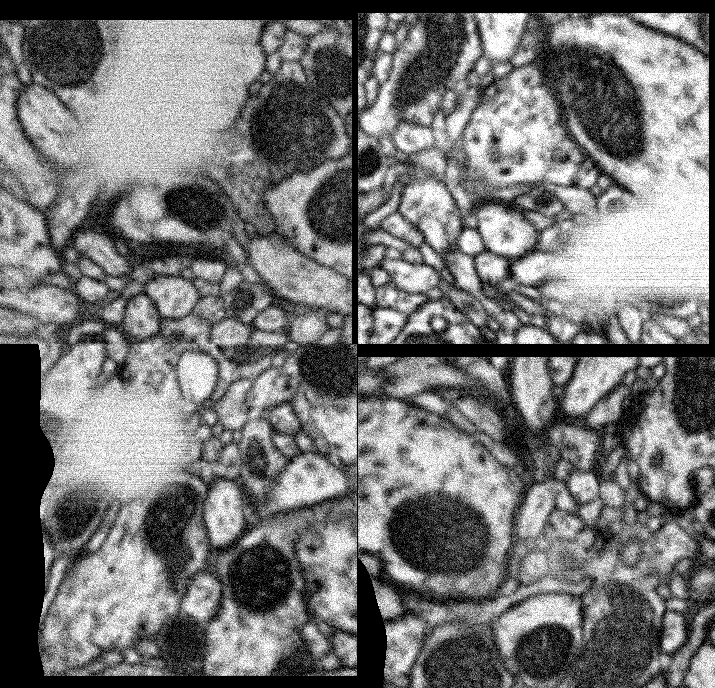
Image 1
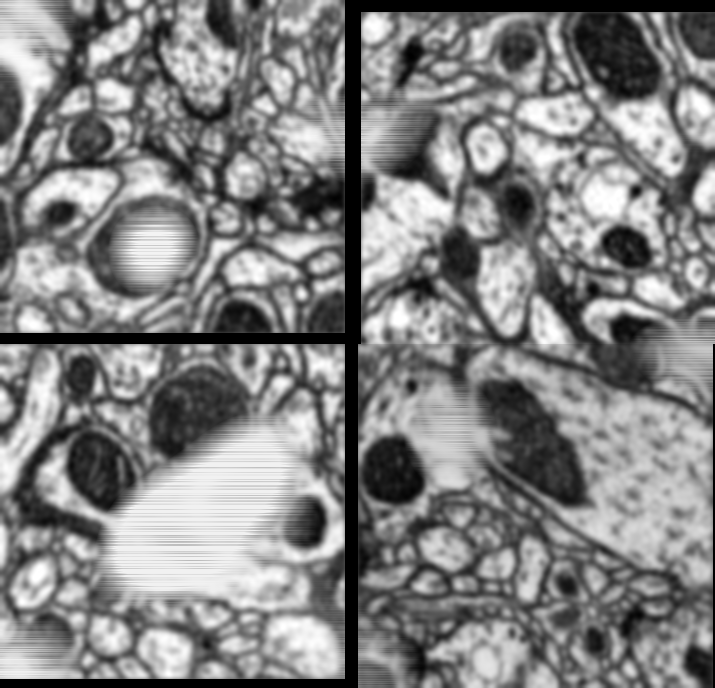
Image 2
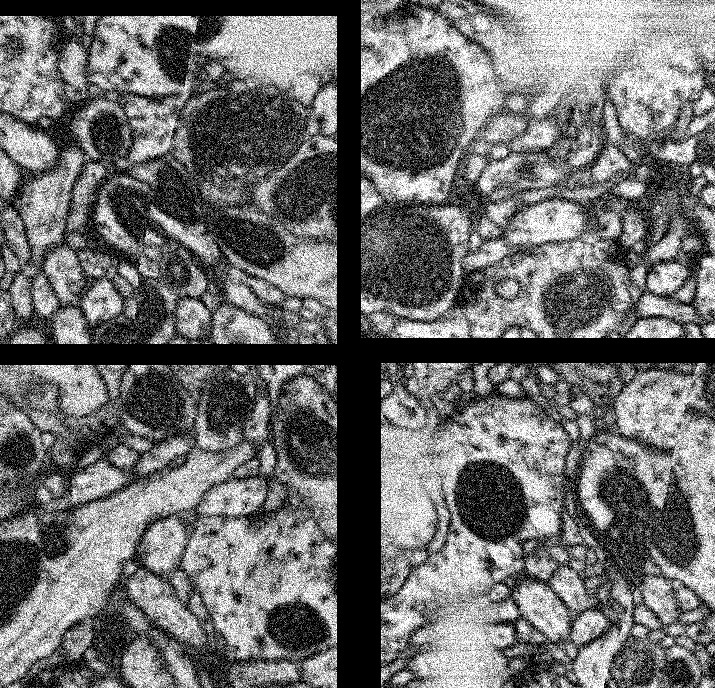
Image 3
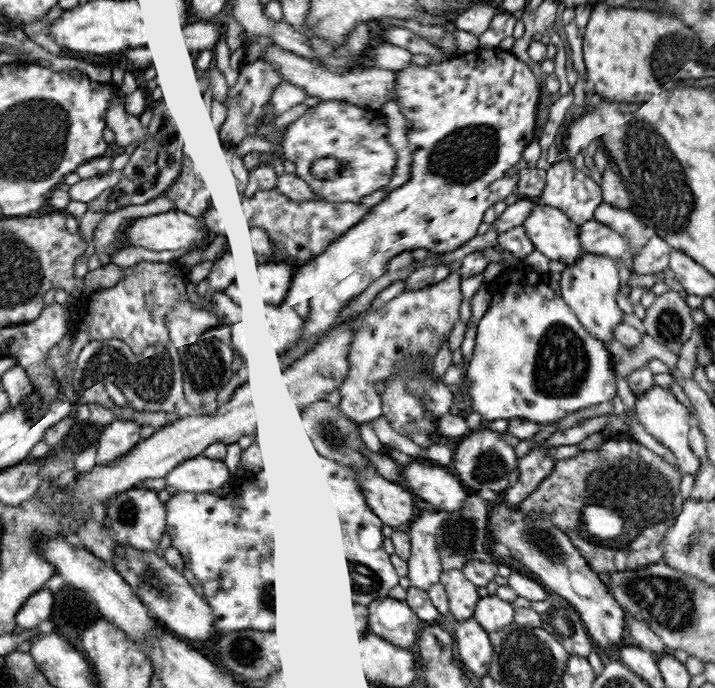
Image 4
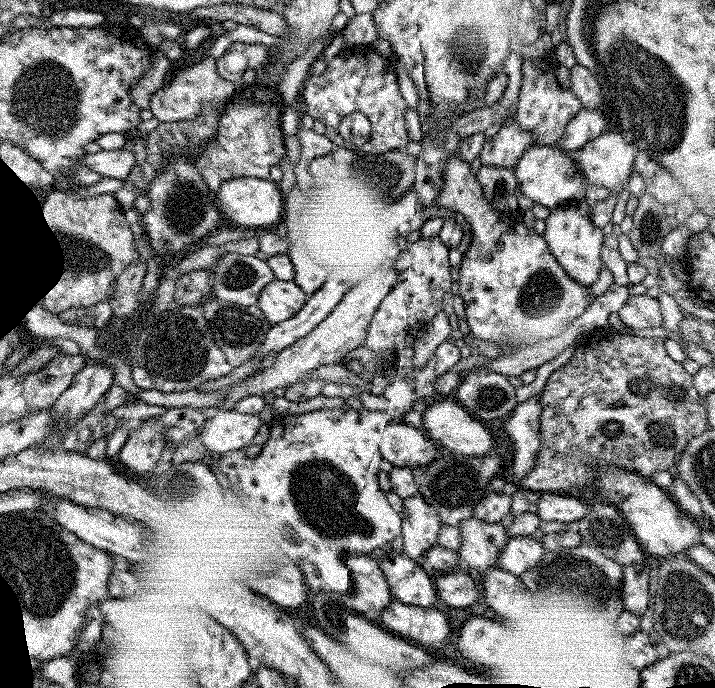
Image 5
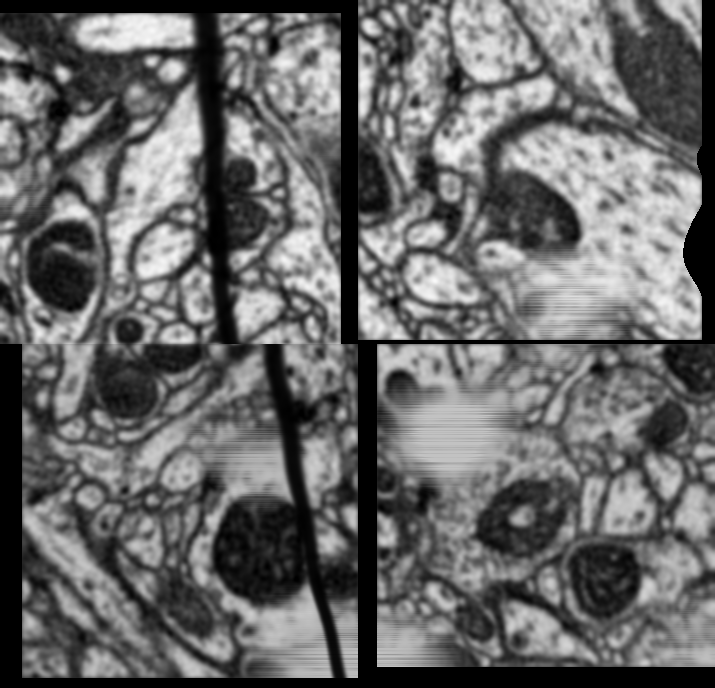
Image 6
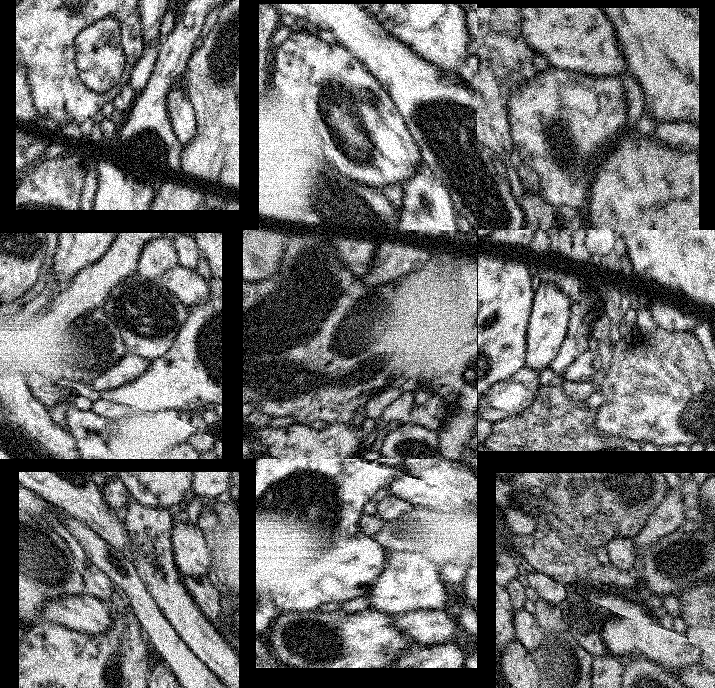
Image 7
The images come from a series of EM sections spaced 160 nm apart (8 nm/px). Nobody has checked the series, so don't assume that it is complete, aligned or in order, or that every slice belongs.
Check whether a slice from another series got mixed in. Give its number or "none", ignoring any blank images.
none

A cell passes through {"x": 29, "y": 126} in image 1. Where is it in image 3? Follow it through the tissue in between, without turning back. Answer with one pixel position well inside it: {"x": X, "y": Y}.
{"x": 29, "y": 147}

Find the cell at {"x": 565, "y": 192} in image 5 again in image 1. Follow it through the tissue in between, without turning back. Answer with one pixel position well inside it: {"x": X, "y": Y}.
{"x": 505, "y": 234}

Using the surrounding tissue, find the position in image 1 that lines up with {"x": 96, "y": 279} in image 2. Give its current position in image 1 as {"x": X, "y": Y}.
{"x": 222, "y": 344}

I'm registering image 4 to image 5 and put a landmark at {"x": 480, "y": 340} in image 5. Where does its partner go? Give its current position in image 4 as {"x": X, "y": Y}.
{"x": 484, "y": 413}

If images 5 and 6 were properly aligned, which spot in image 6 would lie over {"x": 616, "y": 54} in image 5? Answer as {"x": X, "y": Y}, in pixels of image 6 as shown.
{"x": 490, "y": 163}

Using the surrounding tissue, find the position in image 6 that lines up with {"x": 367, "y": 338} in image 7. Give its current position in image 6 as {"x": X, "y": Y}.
{"x": 293, "y": 349}

